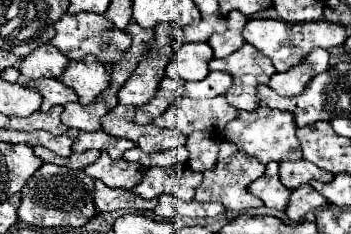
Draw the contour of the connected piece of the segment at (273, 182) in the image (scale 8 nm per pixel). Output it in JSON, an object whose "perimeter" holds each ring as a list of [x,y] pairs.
{"perimeter":[[[278,162],[266,164],[266,172],[248,186],[248,192],[258,196],[264,202],[264,206],[284,210],[292,192],[286,190],[286,186],[282,186],[278,178],[278,168],[280,168]]]}

